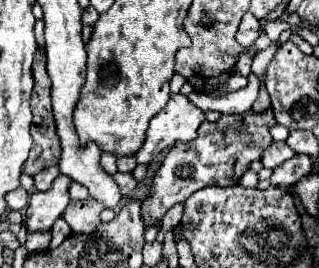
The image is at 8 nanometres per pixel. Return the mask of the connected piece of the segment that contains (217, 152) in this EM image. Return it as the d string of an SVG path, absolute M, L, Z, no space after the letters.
M270 107L260 113L250 109L240 115L220 115L220 119L214 123L202 121L198 129L198 137L186 143L178 141L178 145L174 145L166 153L162 165L156 169L156 175L152 179L152 191L142 201L142 219L146 227L152 227L158 221L162 221L164 213L172 205L184 203L192 193L204 187L238 185L242 175L250 169L250 165L254 161L260 161L266 147L272 143L270 129L274 125L276 119Z

